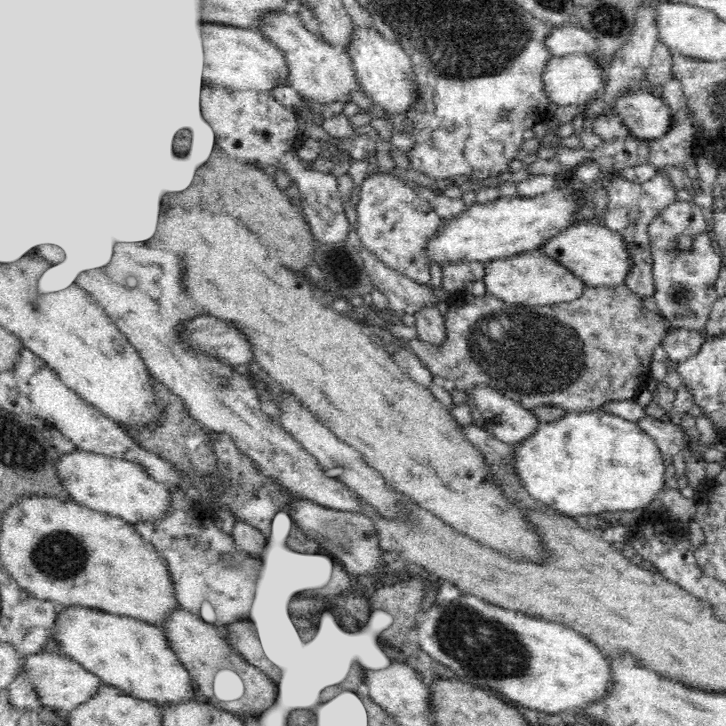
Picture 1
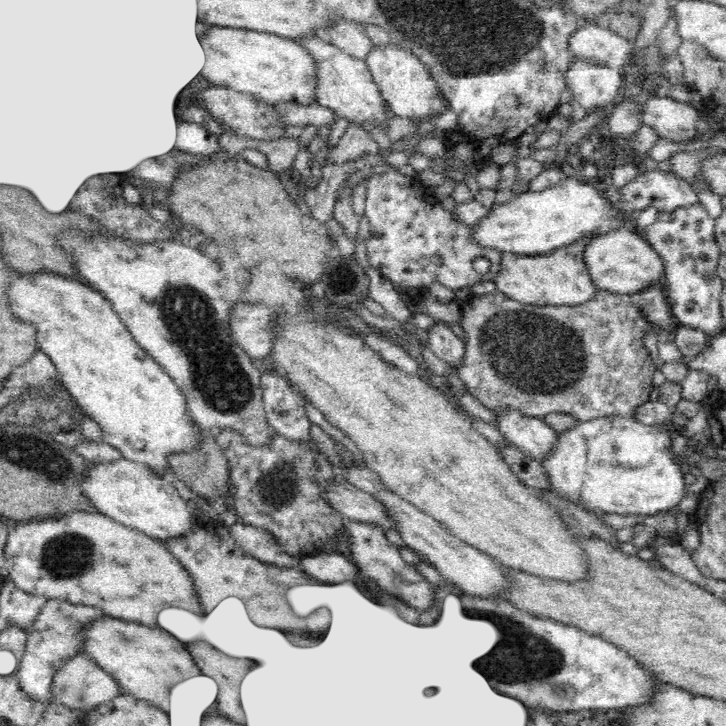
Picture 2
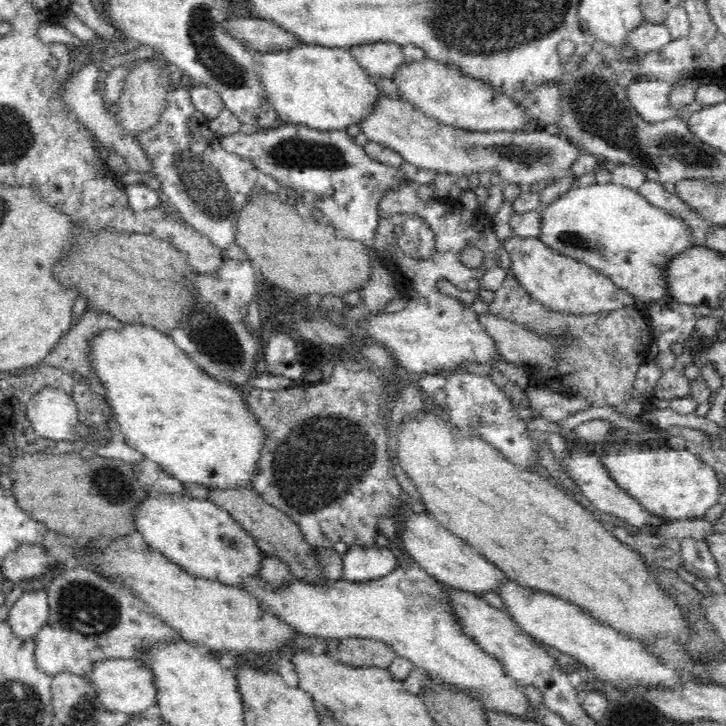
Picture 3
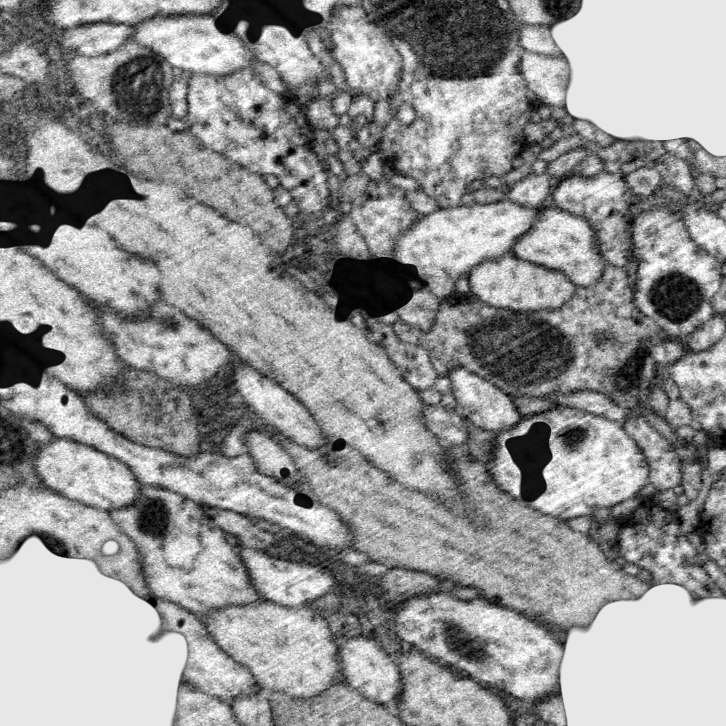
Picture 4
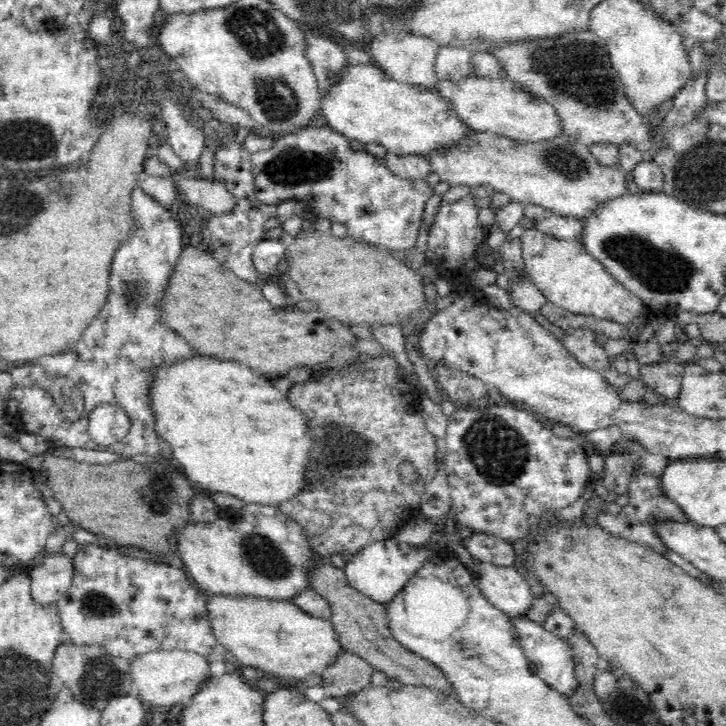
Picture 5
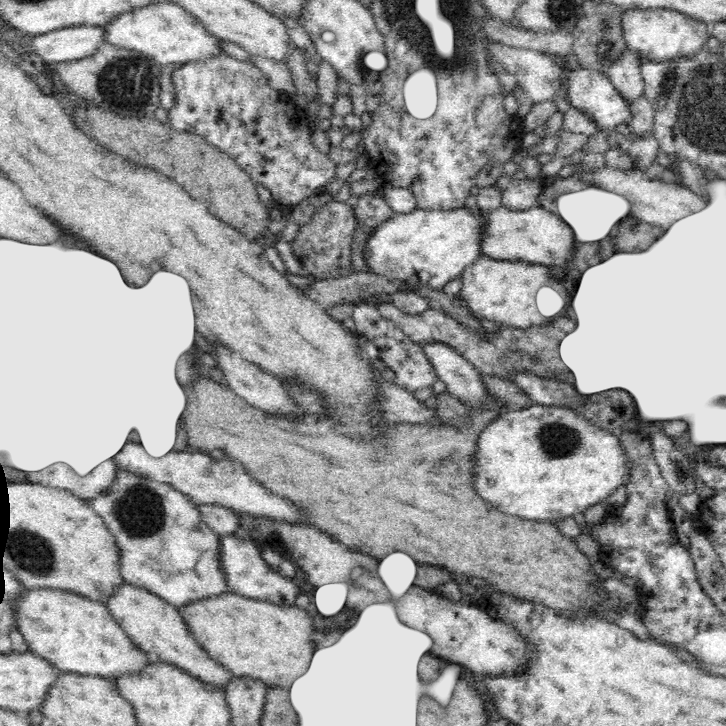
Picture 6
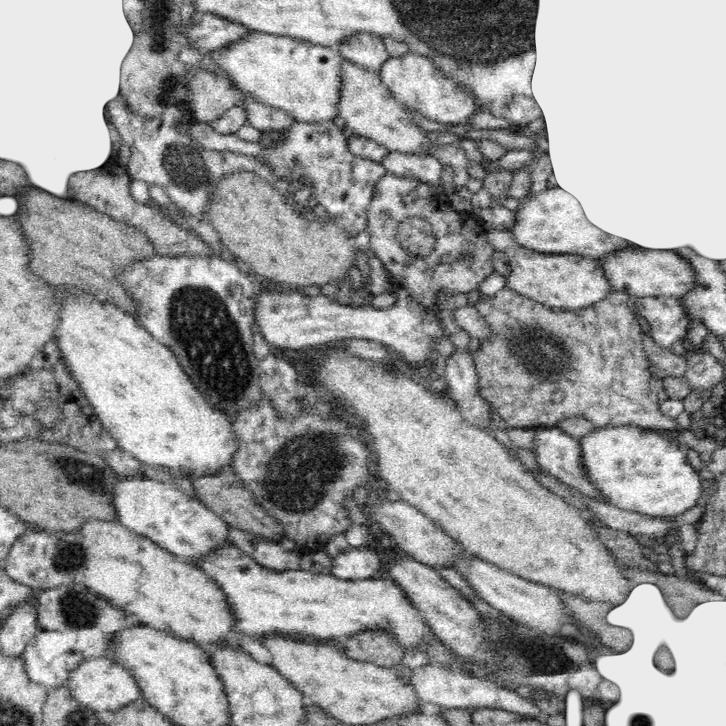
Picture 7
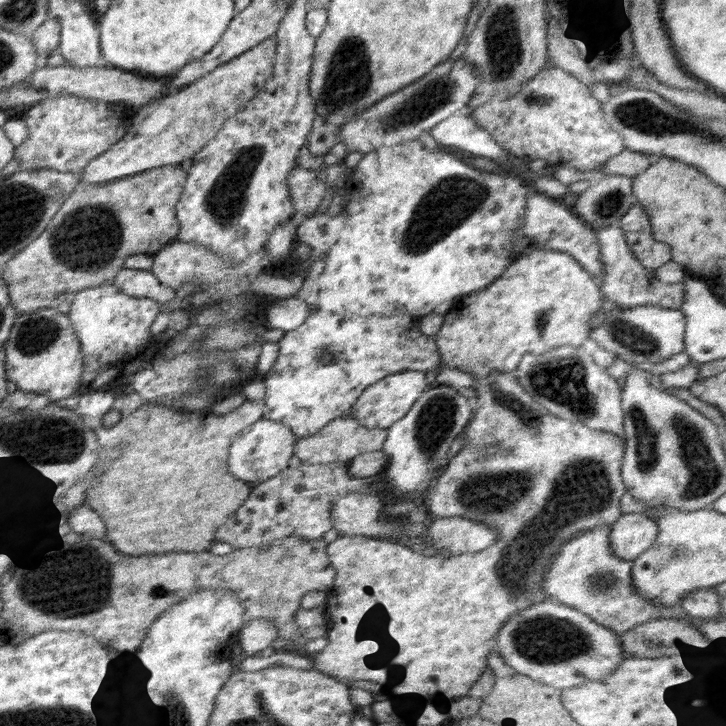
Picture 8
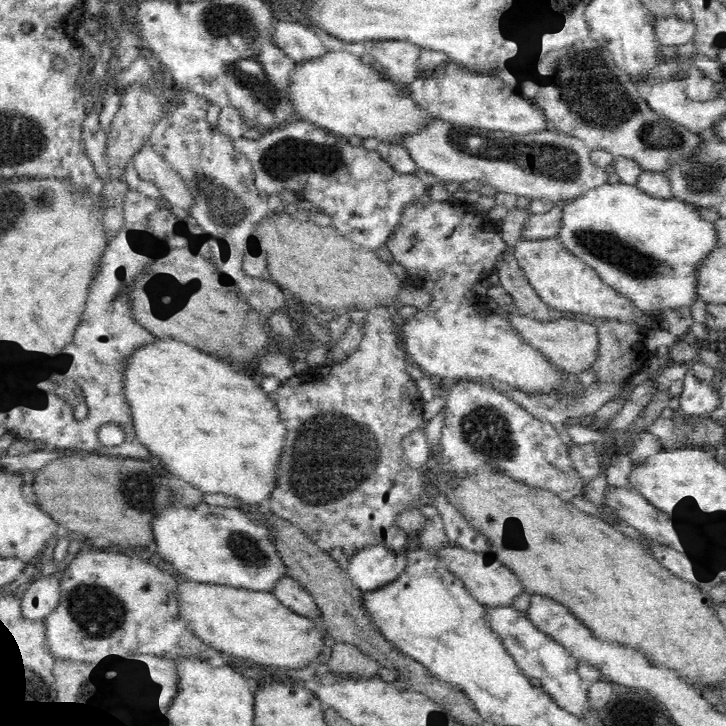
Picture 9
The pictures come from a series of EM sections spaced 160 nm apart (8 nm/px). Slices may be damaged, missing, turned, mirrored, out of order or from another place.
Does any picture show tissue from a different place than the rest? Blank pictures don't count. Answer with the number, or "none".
8

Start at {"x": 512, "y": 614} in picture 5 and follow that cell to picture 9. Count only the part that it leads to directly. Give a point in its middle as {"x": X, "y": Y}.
{"x": 490, "y": 582}

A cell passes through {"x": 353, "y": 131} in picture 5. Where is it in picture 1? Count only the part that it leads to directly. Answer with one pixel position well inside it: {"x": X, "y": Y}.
{"x": 240, "y": 60}

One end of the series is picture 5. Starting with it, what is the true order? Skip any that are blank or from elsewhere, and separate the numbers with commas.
5, 9, 3, 7, 2, 1, 4, 6

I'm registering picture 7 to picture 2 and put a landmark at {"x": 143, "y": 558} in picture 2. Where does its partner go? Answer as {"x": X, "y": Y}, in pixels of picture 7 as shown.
{"x": 143, "y": 558}

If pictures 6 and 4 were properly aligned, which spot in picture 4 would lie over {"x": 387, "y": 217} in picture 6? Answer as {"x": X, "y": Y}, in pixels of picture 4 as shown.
{"x": 387, "y": 217}

